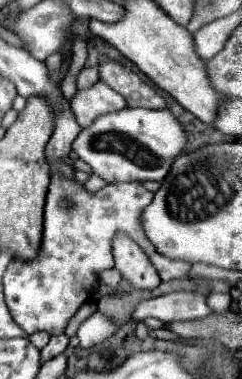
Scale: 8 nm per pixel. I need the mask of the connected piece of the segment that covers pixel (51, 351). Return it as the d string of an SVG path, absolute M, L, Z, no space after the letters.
M65 333L51 337L51 341L41 349L41 363L49 361L49 359L53 359L53 357L57 357L57 355L61 355L67 345L69 345L69 337L67 337Z

